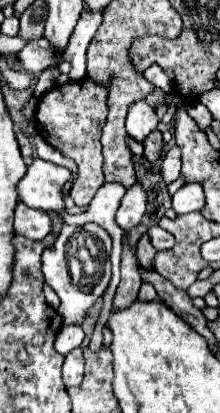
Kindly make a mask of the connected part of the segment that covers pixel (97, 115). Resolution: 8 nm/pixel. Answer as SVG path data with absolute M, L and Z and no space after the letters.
M86 76L78 82L68 82L56 88L56 92L46 92L38 102L36 108L36 126L38 132L44 136L44 140L60 150L66 158L72 158L78 166L78 176L72 182L70 196L76 206L86 208L90 200L94 198L96 190L104 184L102 174L102 144L100 144L100 132L108 116L108 86L102 82L92 80Z

